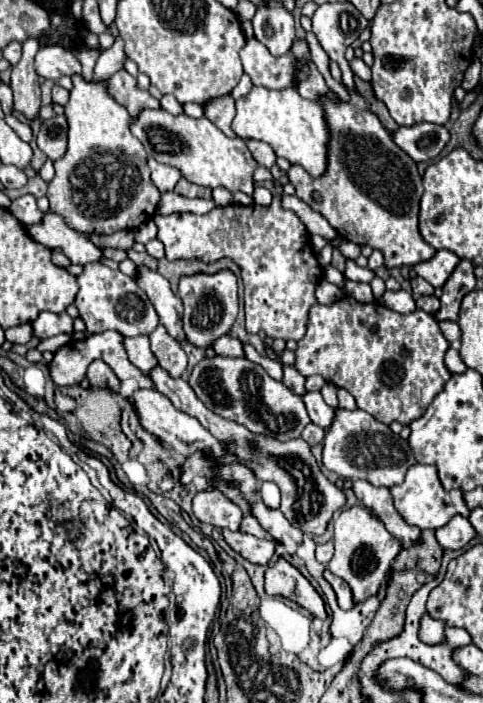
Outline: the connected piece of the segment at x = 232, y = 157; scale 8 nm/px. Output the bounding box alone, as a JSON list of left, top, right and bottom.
[133,109,257,193]

